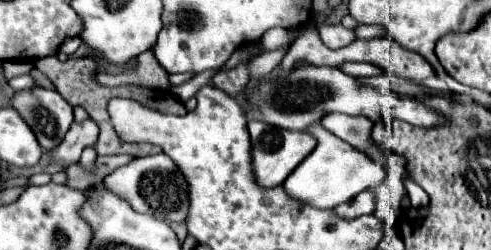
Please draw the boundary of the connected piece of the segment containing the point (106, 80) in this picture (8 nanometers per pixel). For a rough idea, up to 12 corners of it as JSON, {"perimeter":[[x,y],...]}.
{"perimeter":[[147,50],[137,68],[97,74],[103,86],[143,86],[167,90],[167,72]]}

